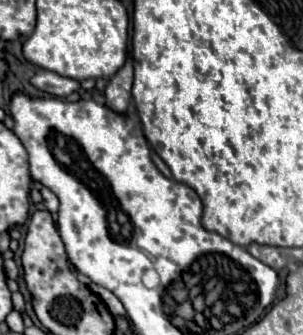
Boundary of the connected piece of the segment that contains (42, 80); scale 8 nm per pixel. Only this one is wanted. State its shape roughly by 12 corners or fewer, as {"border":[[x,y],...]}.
{"border":[[39,70],[31,84],[65,98],[79,88],[73,78]]}

